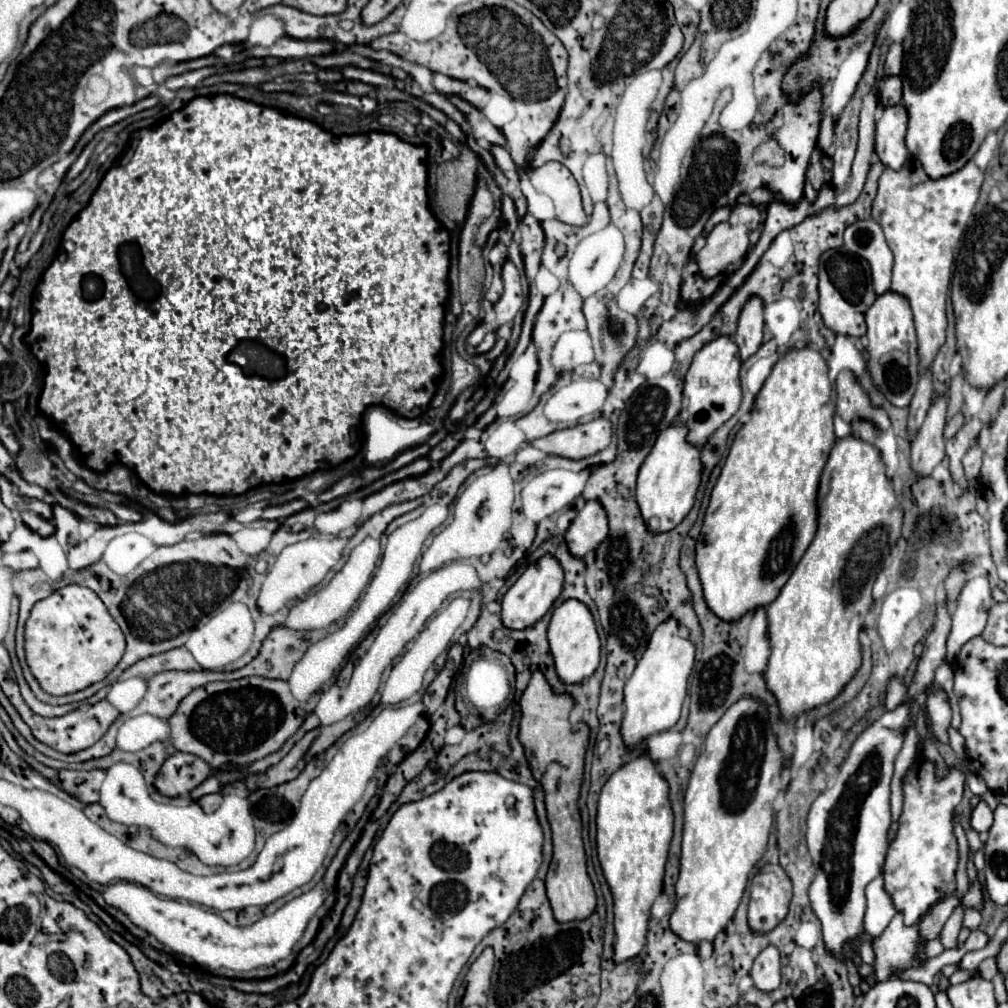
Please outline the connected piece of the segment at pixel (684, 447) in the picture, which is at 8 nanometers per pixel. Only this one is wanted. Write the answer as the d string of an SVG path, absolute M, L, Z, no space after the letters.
M676 419L670 427L660 431L652 451L648 453L648 457L640 467L636 501L652 533L674 529L690 513L694 505L694 497L700 487L704 465L700 459L700 449L696 445L688 445L686 435L688 429L684 429L684 421Z

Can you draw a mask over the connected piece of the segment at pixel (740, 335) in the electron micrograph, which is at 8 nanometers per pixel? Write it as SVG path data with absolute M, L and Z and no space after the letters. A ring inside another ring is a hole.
M752 295L742 307L738 329L734 333L734 341L740 347L742 361L754 355L762 345L762 329L764 329L764 303L760 297Z

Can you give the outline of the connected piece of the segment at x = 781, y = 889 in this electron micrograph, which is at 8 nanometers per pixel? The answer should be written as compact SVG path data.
M766 863L750 881L748 923L754 931L774 929L788 913L792 881L780 863Z

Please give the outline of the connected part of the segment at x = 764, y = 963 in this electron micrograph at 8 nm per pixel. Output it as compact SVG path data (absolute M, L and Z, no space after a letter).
M768 945L756 957L750 975L758 989L774 991L780 985L780 951L774 945Z

